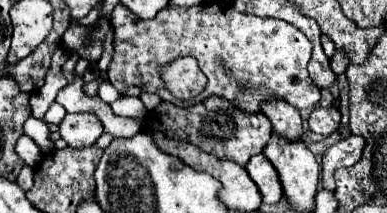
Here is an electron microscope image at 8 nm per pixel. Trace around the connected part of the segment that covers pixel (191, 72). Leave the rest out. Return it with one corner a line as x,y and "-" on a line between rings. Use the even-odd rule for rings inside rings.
183,56
177,58
175,62
167,64
163,70
163,80
167,84
167,88
171,90
171,94
175,94
177,98
189,100
193,96
197,96
203,88
205,88
205,74
199,70
195,58
191,56

